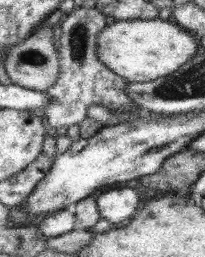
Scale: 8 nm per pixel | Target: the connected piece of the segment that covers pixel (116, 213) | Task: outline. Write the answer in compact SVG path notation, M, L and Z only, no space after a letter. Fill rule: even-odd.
M125 185L122 188L107 190L99 194L96 199L102 218L112 223L131 218L131 215L139 208L141 201L142 199L137 195L135 188Z

